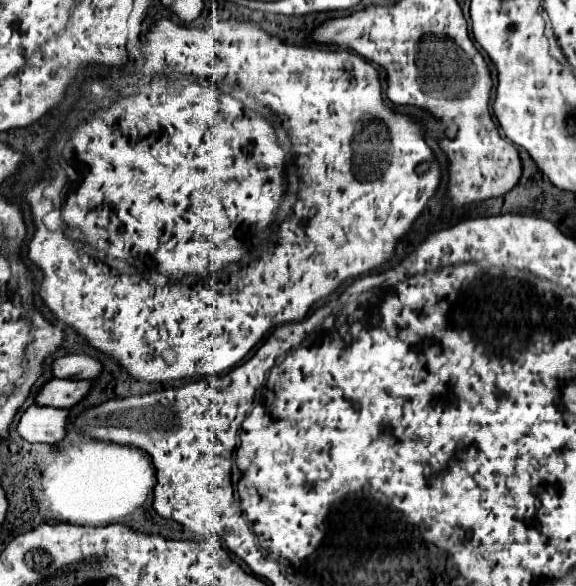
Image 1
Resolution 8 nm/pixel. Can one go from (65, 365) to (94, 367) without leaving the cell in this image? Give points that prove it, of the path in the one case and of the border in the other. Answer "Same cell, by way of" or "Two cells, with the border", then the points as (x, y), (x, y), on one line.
Same cell, by way of (79, 363)

